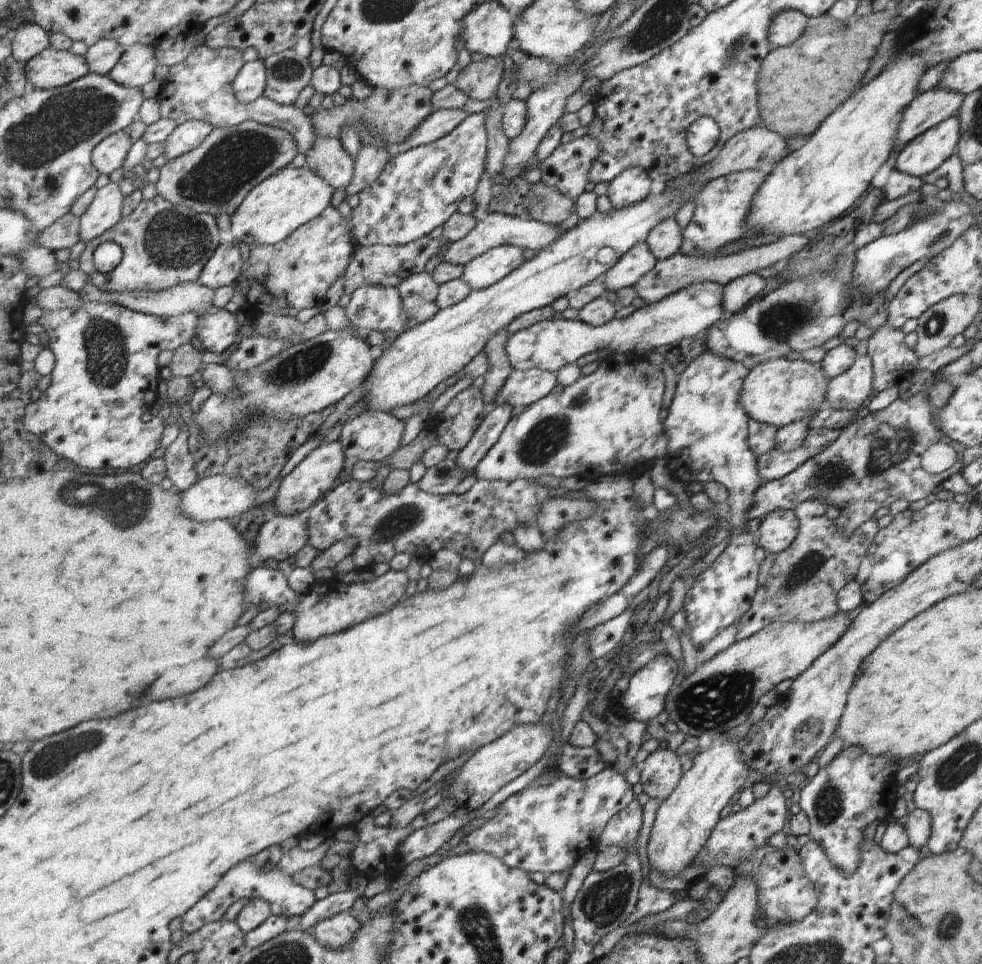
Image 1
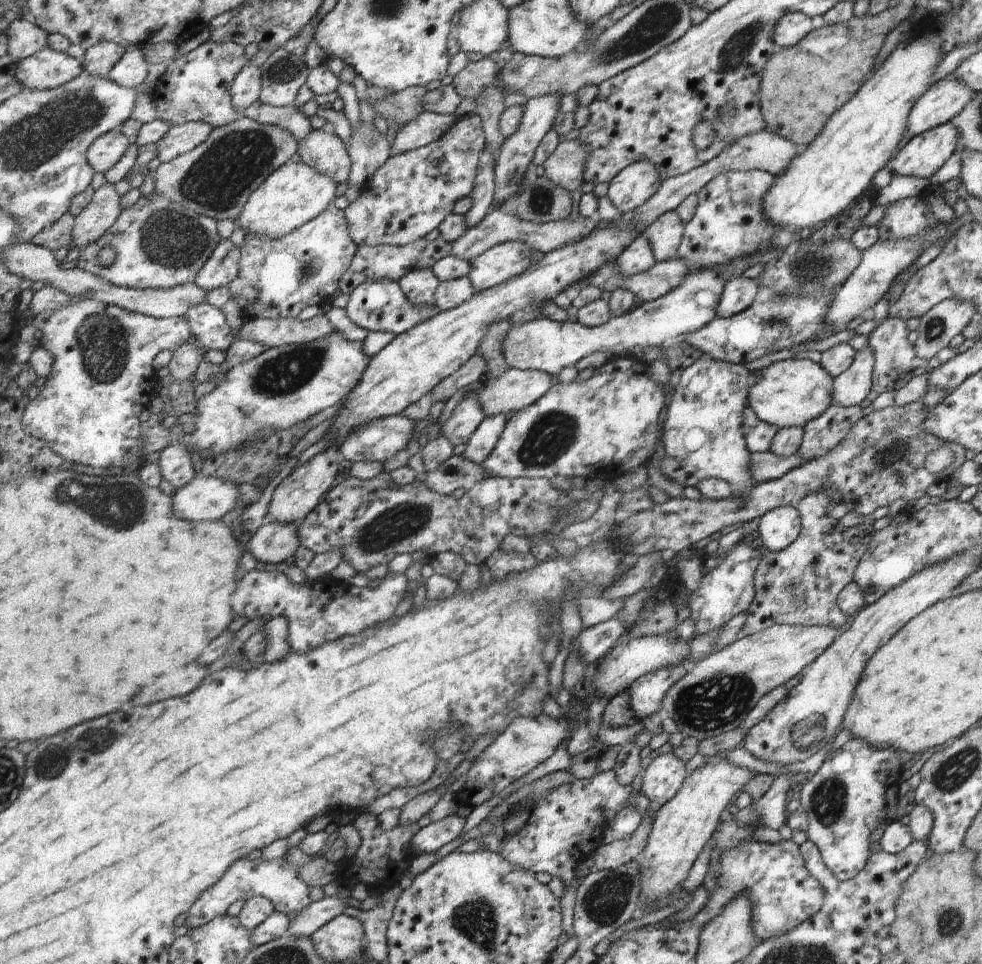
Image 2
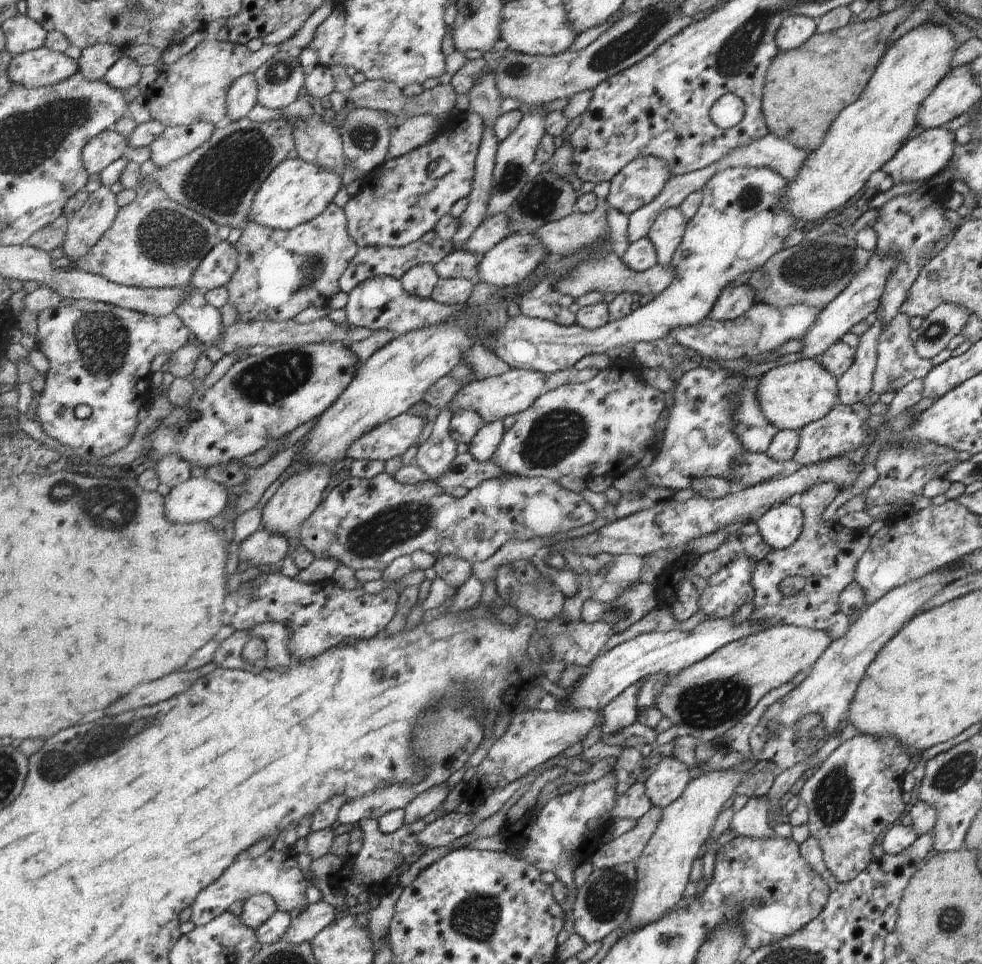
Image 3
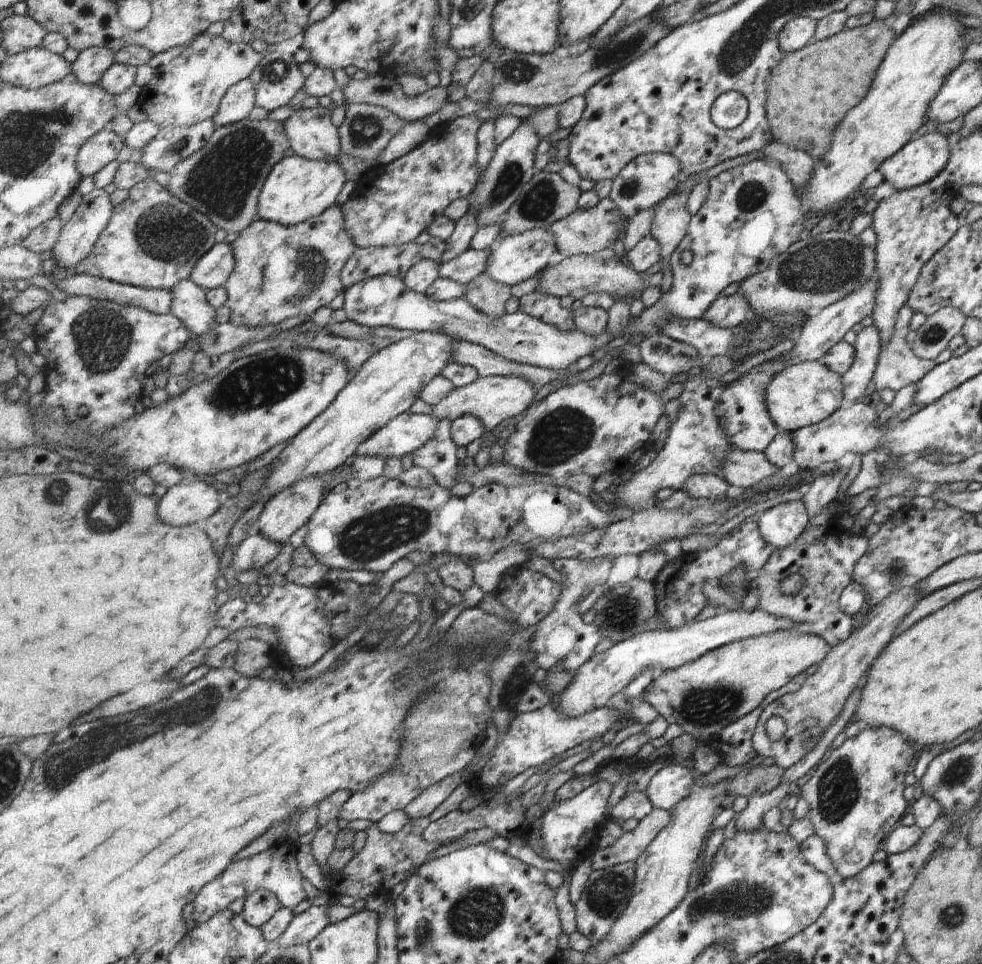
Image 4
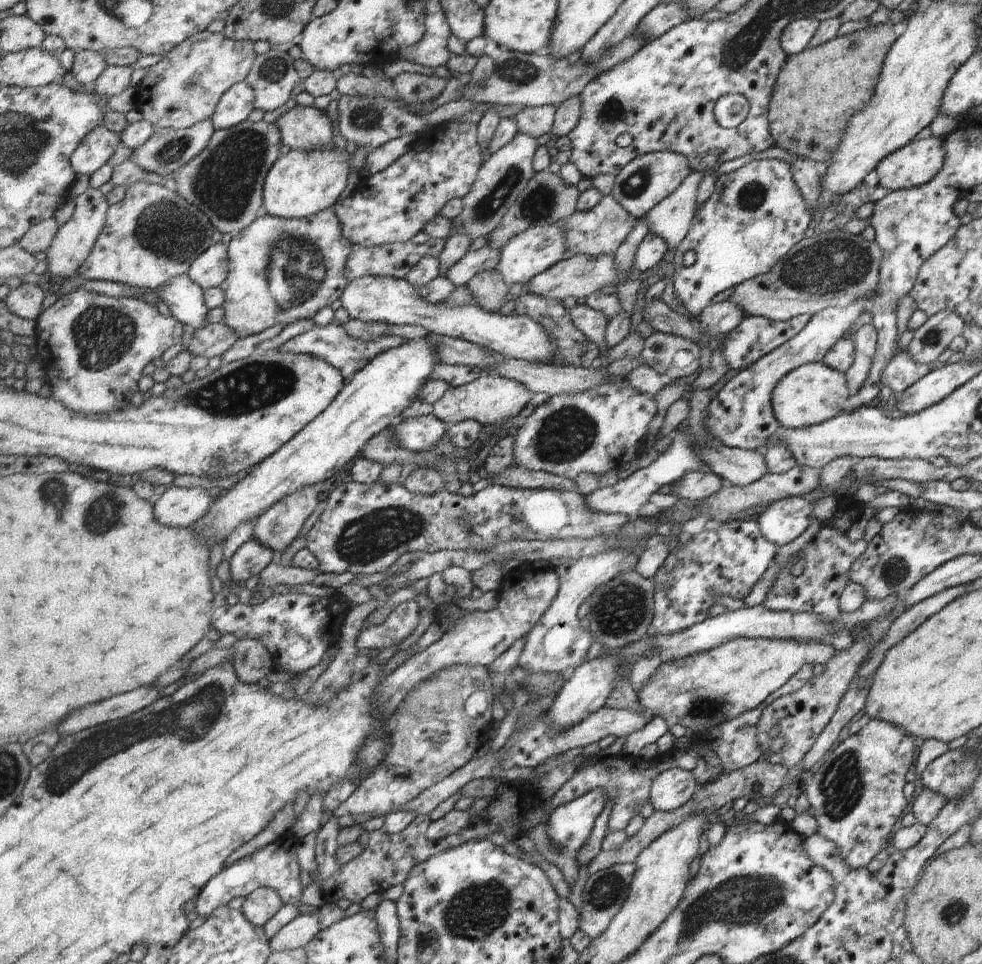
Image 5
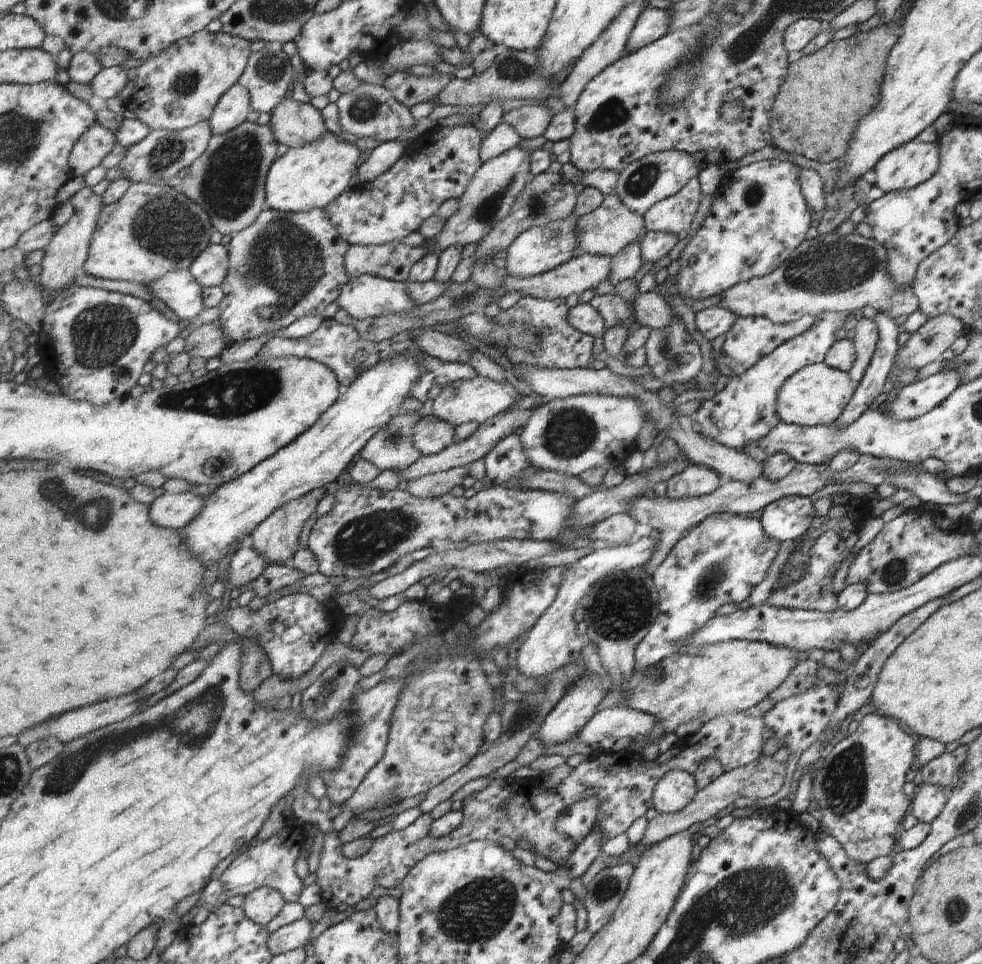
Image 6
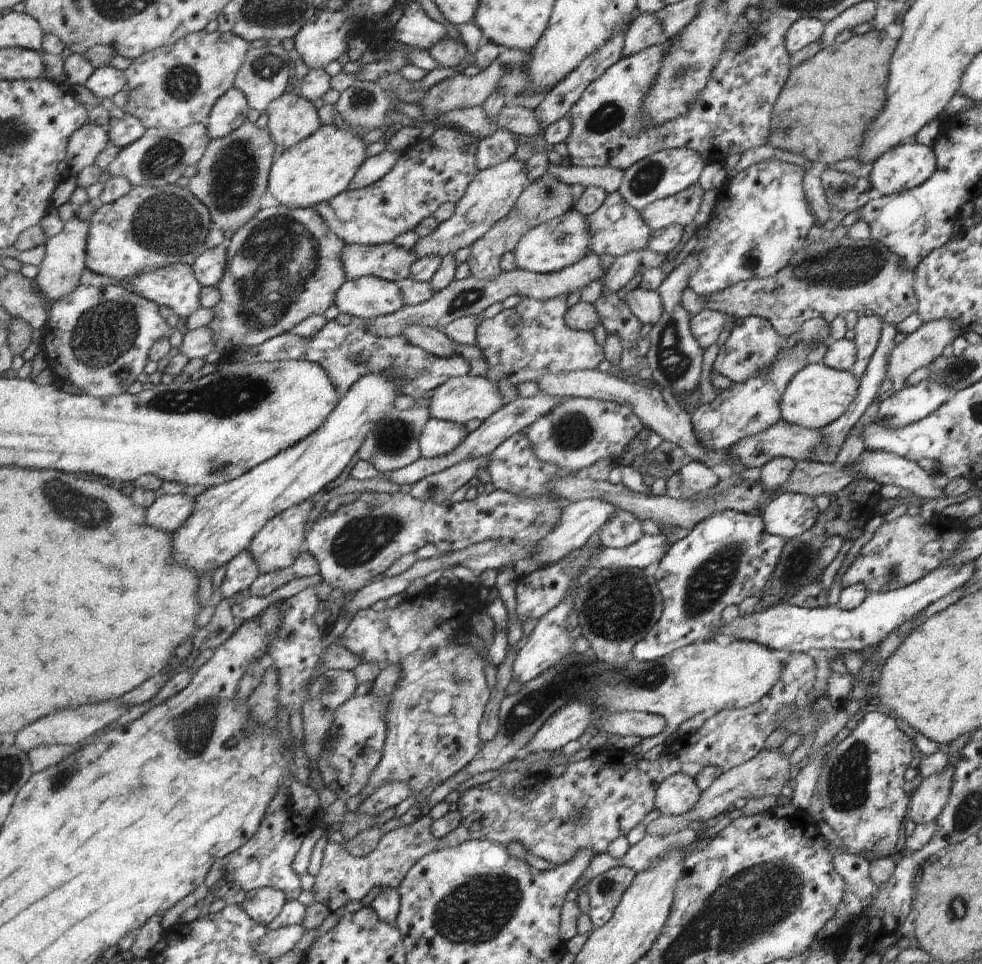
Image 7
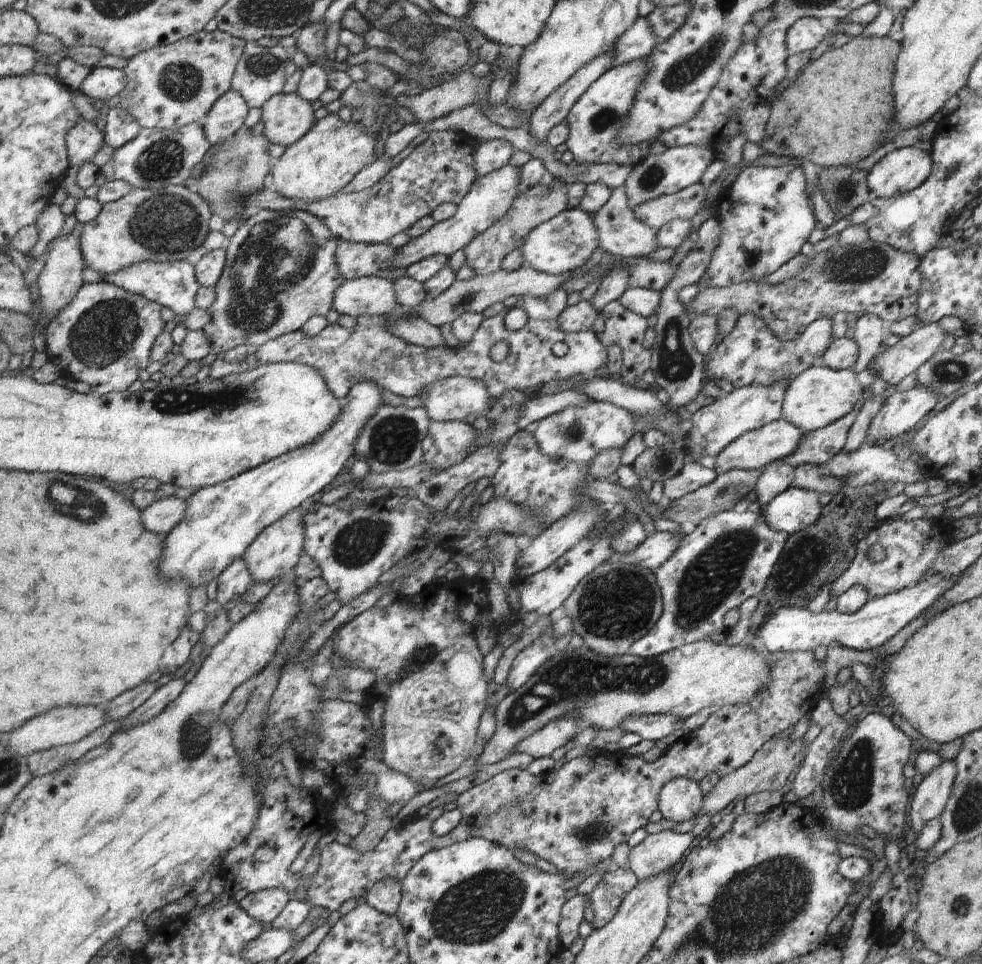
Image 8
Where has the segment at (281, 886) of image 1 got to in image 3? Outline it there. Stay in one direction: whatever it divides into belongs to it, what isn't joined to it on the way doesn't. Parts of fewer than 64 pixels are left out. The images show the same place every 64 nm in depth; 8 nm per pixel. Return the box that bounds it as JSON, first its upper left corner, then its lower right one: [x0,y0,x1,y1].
[191,846,310,927]

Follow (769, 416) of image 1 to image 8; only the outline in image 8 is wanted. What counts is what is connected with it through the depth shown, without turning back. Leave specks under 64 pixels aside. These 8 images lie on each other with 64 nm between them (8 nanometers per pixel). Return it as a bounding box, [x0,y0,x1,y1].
[781,363,861,432]

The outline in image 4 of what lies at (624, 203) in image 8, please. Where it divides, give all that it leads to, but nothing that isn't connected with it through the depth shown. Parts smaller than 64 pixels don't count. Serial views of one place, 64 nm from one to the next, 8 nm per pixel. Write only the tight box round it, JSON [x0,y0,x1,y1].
[549,197,629,257]

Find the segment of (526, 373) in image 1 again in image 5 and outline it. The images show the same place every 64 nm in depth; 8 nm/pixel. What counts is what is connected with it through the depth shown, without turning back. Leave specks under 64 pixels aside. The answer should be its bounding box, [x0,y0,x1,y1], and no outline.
[432,373,534,426]

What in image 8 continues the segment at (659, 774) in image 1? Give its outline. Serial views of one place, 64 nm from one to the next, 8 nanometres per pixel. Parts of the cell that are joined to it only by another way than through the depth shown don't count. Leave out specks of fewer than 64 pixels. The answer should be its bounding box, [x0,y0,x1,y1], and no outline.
[658,778,702,822]

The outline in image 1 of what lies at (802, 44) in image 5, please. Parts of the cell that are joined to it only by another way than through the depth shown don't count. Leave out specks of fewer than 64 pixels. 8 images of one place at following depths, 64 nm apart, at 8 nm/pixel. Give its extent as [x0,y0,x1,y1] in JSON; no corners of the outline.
[767,11,807,48]

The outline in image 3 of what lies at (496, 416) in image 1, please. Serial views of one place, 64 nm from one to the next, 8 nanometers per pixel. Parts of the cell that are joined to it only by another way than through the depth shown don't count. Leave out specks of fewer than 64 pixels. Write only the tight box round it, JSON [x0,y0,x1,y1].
[467,420,505,463]

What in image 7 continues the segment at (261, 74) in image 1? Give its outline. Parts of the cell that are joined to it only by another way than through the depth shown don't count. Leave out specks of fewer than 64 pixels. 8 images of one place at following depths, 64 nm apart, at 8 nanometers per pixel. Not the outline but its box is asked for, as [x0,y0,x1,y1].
[206,87,250,139]

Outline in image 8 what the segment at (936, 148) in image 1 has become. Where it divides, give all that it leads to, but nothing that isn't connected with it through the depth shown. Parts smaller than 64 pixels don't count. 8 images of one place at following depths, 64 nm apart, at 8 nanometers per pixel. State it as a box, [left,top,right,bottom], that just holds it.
[866,144,931,198]

